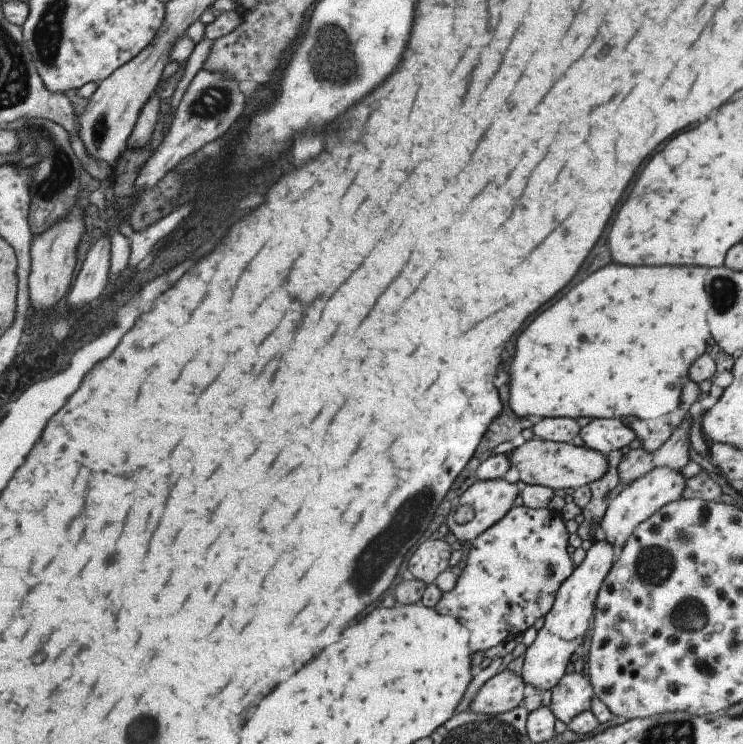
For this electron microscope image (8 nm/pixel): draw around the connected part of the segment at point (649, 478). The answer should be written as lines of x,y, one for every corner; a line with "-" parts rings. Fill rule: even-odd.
669,466
653,468
648,474
633,480
628,488
622,490
617,496
614,494
609,498
607,509
601,520
601,537
614,546
622,546
639,524
658,512
660,508
681,499
686,485
687,478
682,470

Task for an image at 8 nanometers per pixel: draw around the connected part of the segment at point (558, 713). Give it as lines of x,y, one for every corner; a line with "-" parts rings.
583,674
564,675
552,688
550,710
556,719
568,725
575,716
590,710
590,699
596,697
591,687
591,679

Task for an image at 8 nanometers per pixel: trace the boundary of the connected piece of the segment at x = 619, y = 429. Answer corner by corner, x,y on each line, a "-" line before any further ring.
617,418
594,419
579,430
579,435
588,448
605,455
628,446
637,438
634,429

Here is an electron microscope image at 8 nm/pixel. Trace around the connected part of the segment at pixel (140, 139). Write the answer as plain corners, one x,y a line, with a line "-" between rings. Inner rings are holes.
152,94
146,101
126,141
127,148
143,148
150,144
150,140
156,132
157,116
160,114
160,102
161,100
156,94

